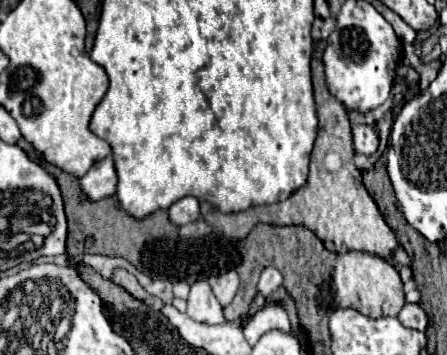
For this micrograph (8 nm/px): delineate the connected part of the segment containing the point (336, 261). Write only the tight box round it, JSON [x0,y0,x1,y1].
[332,252,406,316]

